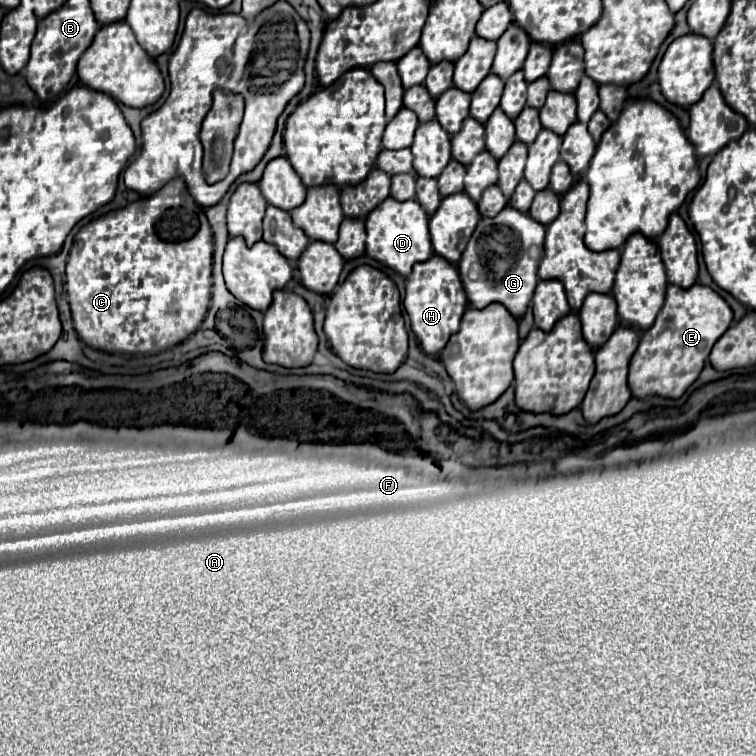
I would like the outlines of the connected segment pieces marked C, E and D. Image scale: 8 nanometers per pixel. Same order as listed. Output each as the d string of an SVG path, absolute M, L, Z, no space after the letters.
M180 177L158 193L84 225L74 237L66 263L66 293L80 339L106 353L151 355L182 343L200 327L211 307L212 251L212 231L204 209L194 203Z
M694 283L690 289L668 285L666 303L654 325L642 335L640 345L630 361L628 385L634 397L660 395L678 399L698 379L712 345L732 323L732 309L710 287Z
M388 197L366 217L366 253L398 271L400 275L410 275L412 265L418 261L426 261L432 257L432 243L428 233L428 215L420 207L418 201L396 201Z

